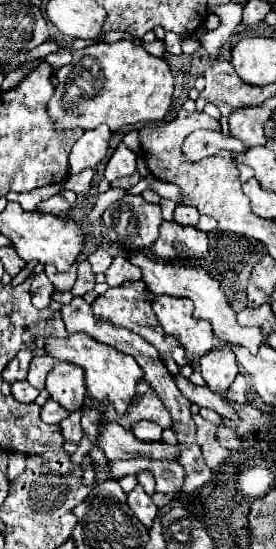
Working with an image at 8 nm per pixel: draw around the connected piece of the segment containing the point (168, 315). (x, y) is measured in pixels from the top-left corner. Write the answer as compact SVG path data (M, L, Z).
M160 296L152 304L154 314L166 334L174 336L184 344L188 364L196 364L204 352L210 352L216 344L212 326L206 320L196 320L192 316L192 300L176 296Z

